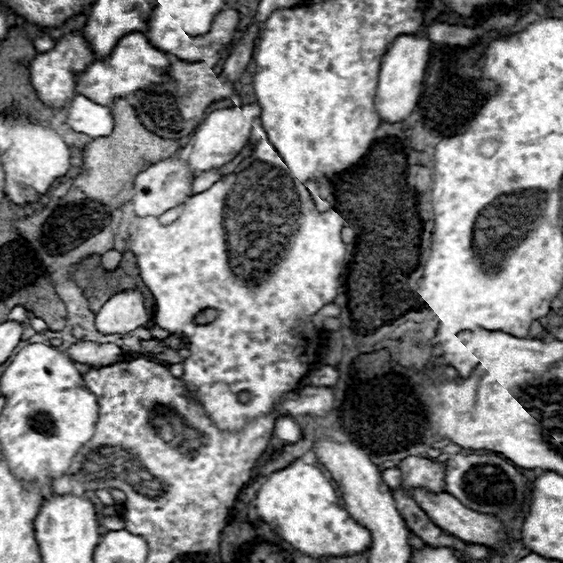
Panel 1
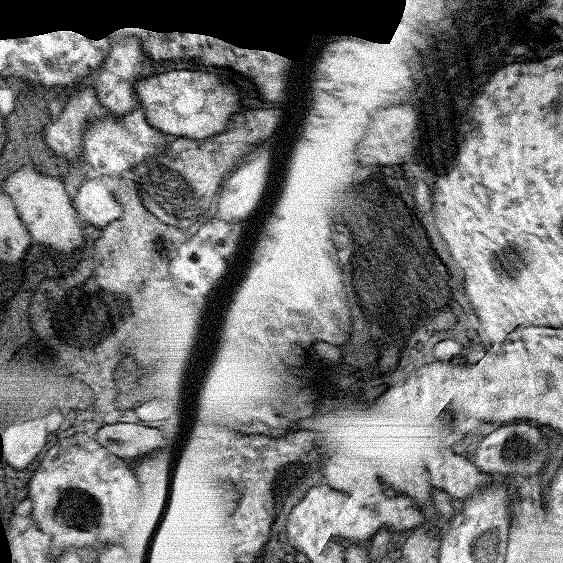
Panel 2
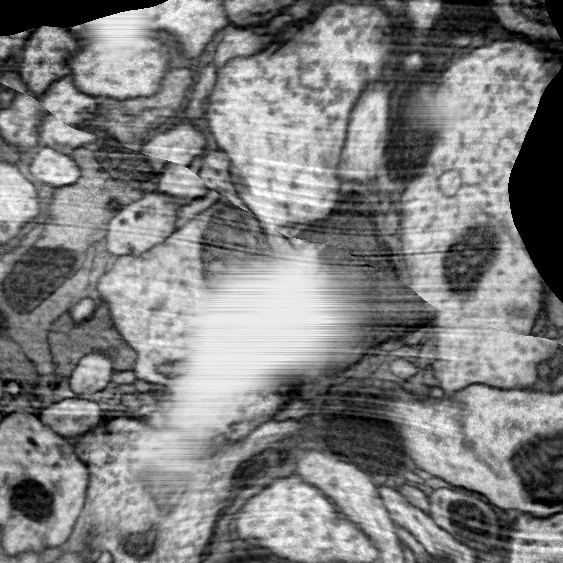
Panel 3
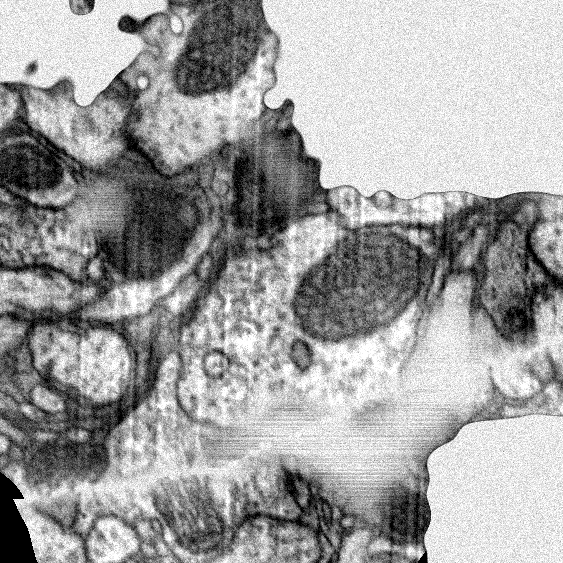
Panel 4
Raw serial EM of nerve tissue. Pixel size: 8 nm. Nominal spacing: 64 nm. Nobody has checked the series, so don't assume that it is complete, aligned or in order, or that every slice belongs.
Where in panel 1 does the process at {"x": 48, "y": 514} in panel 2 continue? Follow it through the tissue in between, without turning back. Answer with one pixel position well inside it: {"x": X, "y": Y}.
{"x": 49, "y": 415}

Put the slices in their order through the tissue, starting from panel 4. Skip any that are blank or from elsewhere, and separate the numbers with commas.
4, 1, 3, 2

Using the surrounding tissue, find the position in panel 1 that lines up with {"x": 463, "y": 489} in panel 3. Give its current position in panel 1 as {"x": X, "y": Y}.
{"x": 477, "y": 453}

